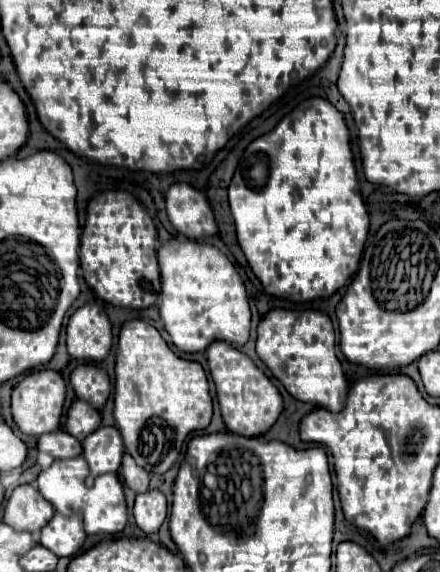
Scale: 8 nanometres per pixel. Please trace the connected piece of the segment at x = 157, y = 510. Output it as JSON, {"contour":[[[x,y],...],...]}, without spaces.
{"contour":[[[152,489],[136,495],[134,519],[144,533],[156,533],[164,517],[166,517],[166,497],[162,495],[162,491]]]}

